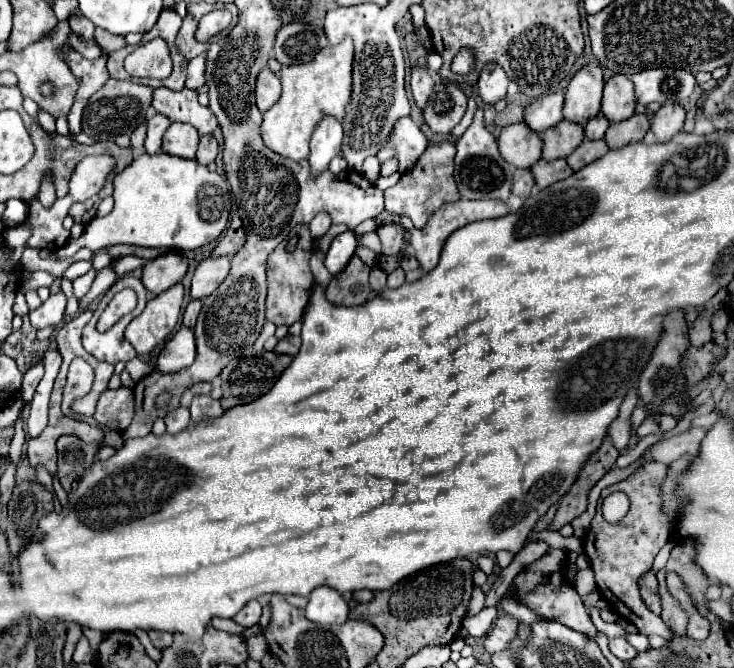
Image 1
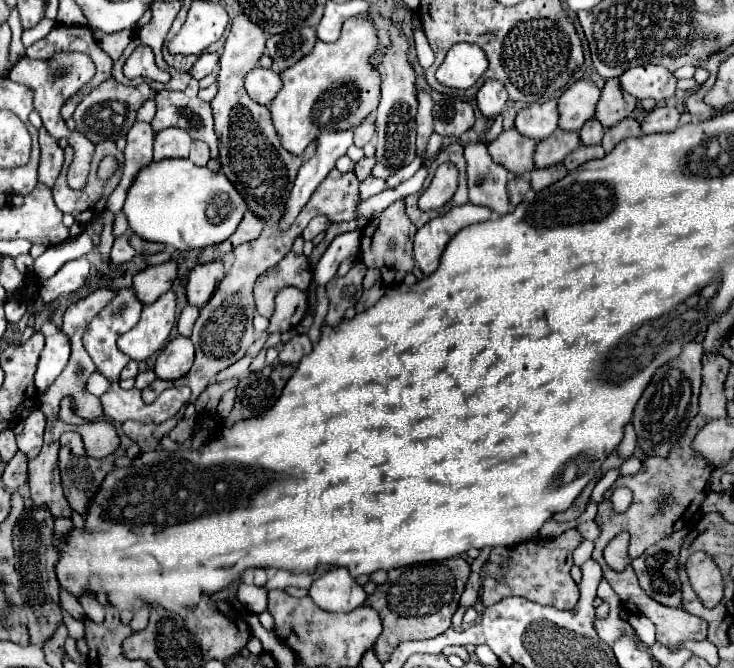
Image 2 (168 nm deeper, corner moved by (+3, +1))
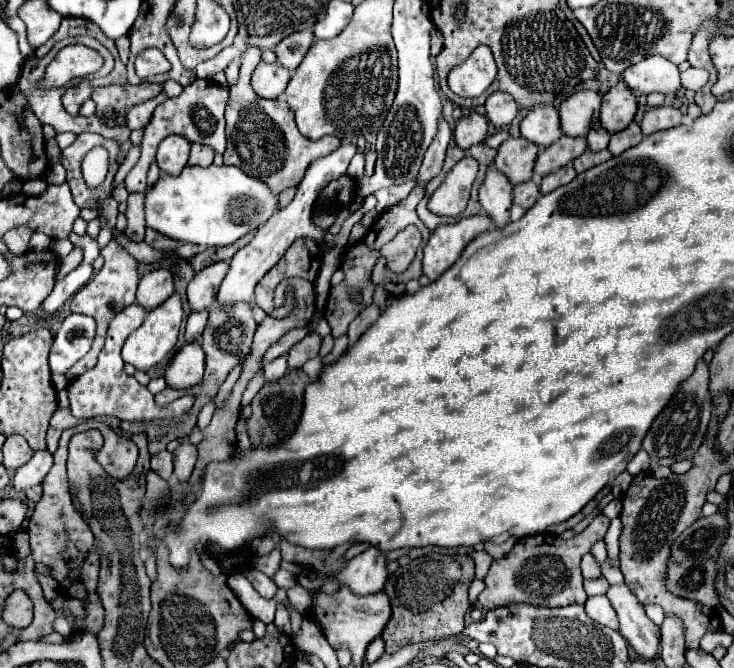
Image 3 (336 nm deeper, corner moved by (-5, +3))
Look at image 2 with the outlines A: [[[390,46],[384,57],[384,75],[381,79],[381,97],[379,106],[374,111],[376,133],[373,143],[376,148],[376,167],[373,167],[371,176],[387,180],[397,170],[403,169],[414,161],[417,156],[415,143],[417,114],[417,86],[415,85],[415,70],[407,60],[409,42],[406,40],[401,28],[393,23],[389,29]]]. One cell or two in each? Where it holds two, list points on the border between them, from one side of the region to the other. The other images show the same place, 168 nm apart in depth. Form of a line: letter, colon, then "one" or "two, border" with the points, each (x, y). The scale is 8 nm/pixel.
A: one

